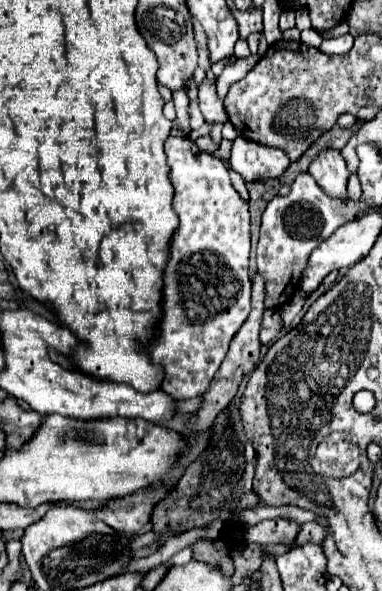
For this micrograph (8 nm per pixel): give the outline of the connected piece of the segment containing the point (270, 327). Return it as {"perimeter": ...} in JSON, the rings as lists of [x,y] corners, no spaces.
{"perimeter":[[[270,308],[264,312],[264,320],[262,320],[262,330],[260,330],[260,342],[268,344],[270,340],[274,340],[278,336],[278,332],[282,330],[282,320],[280,320],[280,310],[278,308]]]}

